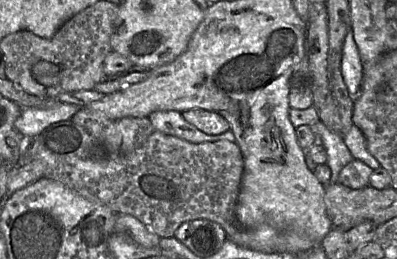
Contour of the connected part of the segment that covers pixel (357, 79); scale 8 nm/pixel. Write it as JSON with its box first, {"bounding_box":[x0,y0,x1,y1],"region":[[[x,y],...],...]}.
{"bounding_box":[342,28,363,101],"region":[[[352,28],[348,31],[343,45],[342,76],[354,101],[359,96],[361,89],[363,64],[353,37]]]}

